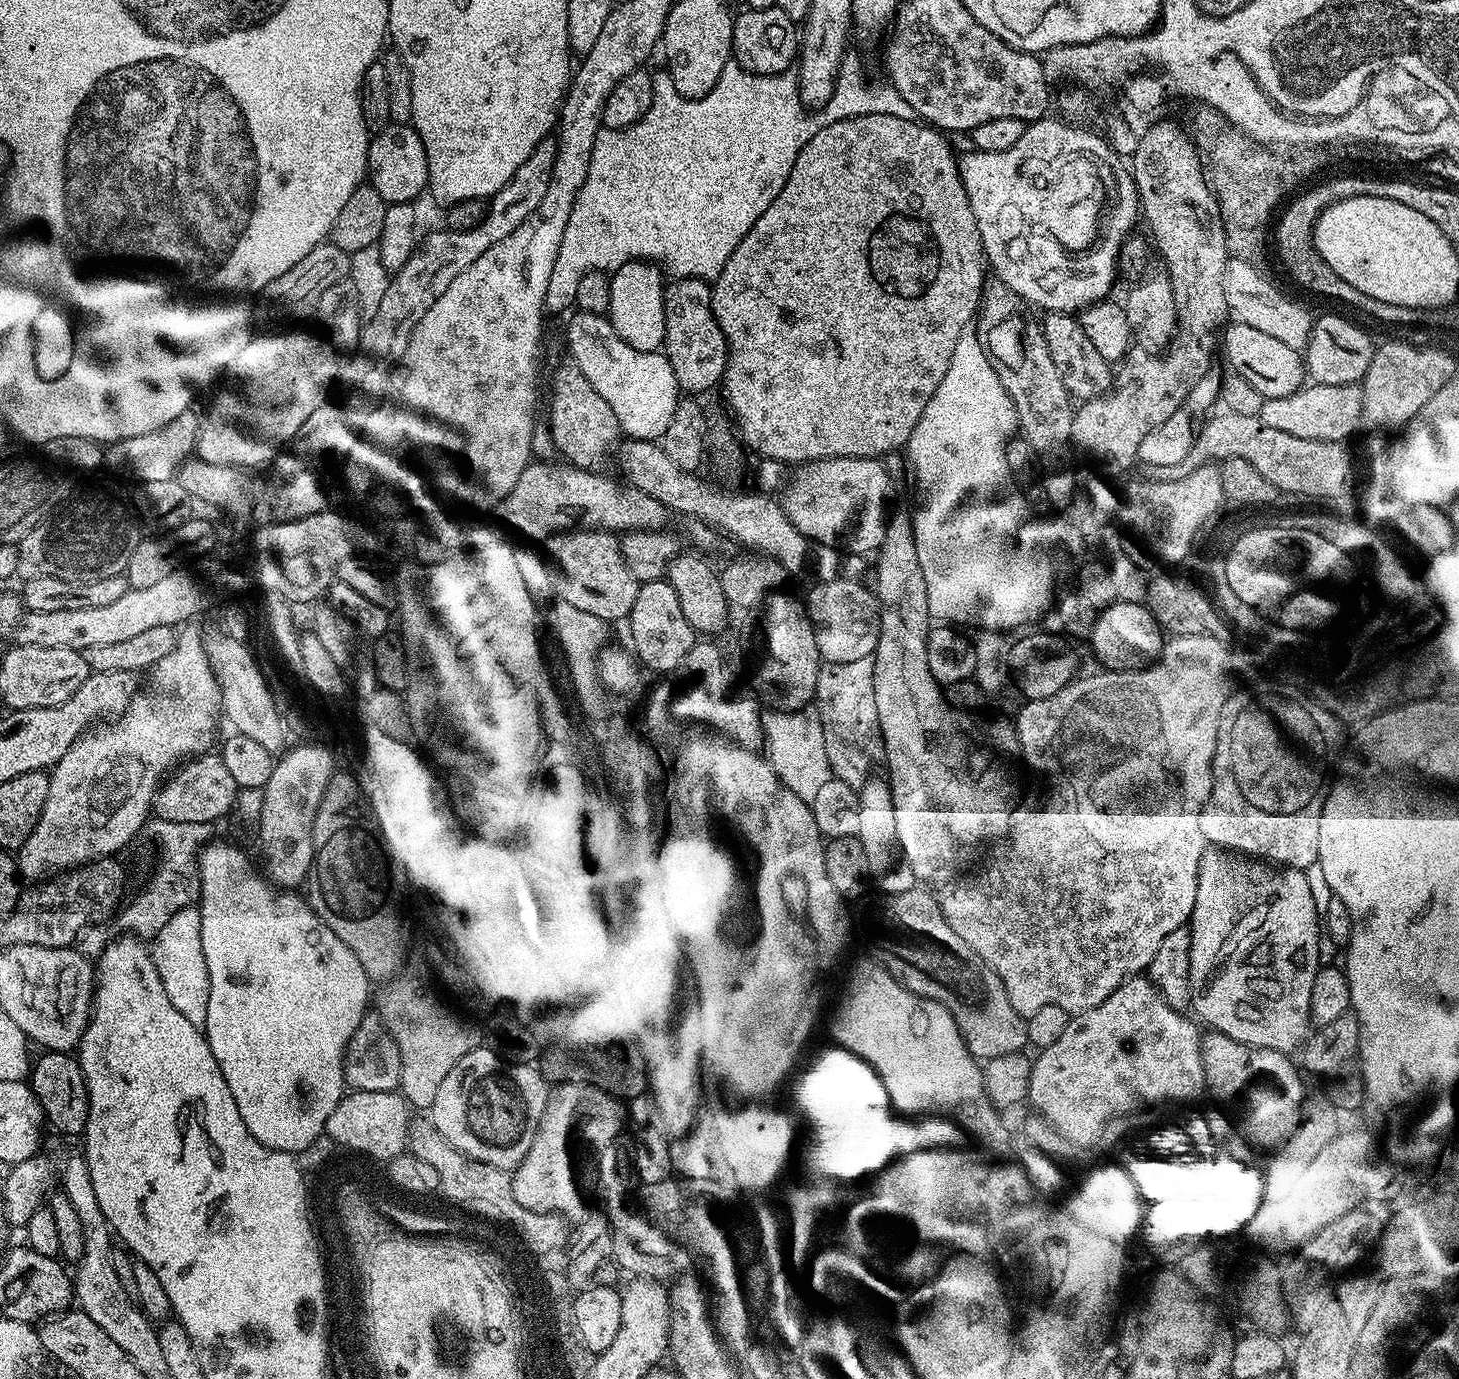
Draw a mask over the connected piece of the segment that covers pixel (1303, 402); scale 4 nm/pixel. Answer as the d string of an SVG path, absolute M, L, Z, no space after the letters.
M1309 383L1298 391L1286 394L1282 398L1265 399L1259 418L1266 426L1274 426L1274 430L1282 430L1286 434L1294 434L1294 438L1314 438L1334 442L1347 441L1357 431L1362 410L1362 394L1355 384L1342 386L1326 386Z

